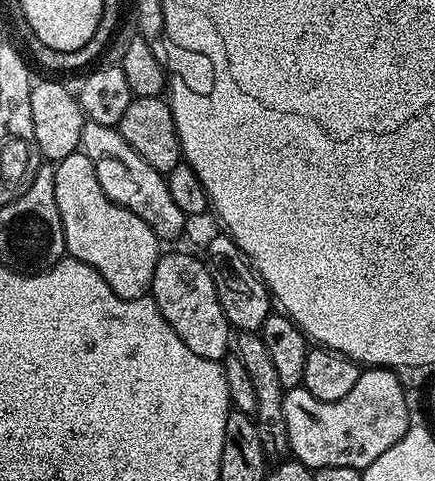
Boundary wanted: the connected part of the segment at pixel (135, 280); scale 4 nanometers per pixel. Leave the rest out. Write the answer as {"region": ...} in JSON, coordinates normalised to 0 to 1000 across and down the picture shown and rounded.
{"region":[[[184,314],[154,322],[154,331],[129,337],[126,422],[145,455],[149,524],[175,543],[218,555],[228,572],[287,626],[331,620],[345,607],[356,555],[366,532],[366,495],[301,439],[267,426],[228,389],[218,343]]]}

